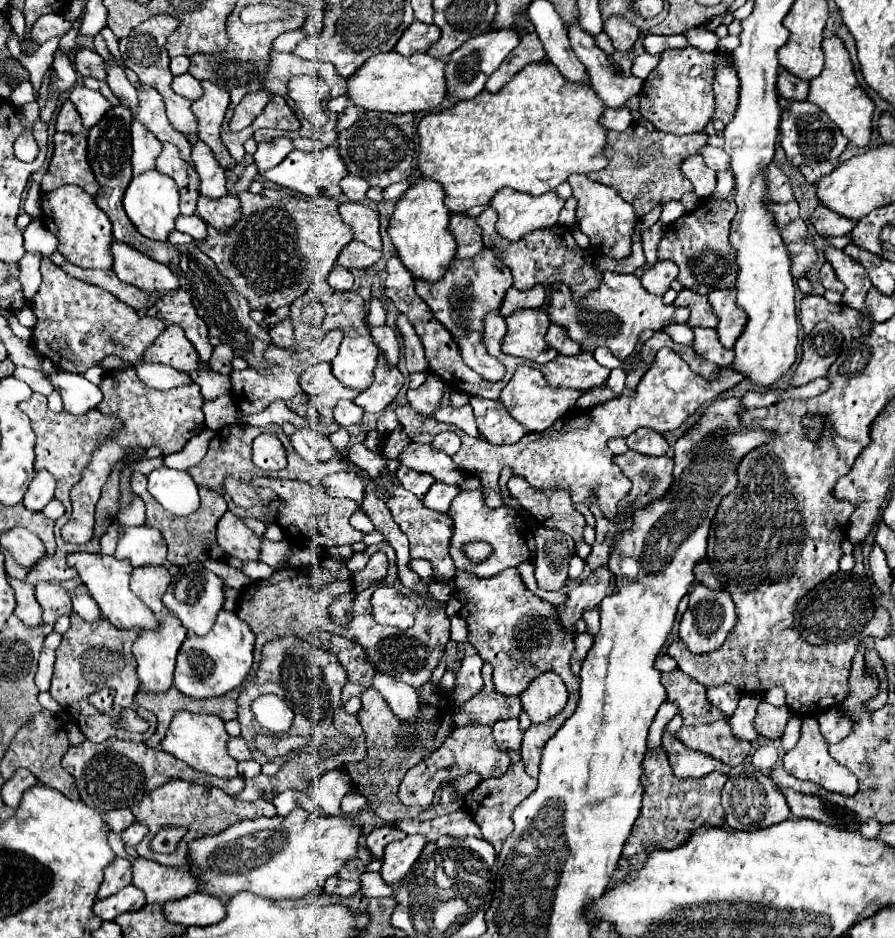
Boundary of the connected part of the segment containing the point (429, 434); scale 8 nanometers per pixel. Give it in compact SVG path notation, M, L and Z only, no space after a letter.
M396 407L394 409L398 423L414 443L430 443L438 433L442 431L452 431L452 433L462 433L458 427L444 425L440 421L434 421L430 417L418 415L412 407Z

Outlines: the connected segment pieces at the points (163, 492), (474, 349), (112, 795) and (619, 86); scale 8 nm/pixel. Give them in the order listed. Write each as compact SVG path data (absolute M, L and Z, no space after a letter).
M160 467L148 475L148 491L172 515L184 517L200 507L198 485L186 471Z
M482 249L480 255L476 255L474 259L454 259L446 271L446 277L438 283L426 283L416 279L416 293L426 301L434 317L450 331L452 339L456 339L464 363L488 381L500 381L504 377L504 365L492 355L488 355L482 341L482 323L486 313L500 309L500 303L510 287L510 269L500 263L490 249Z
M116 737L104 741L104 743L92 743L84 741L82 745L70 747L68 753L62 759L62 765L72 777L76 779L76 787L80 793L80 799L92 807L98 809L100 813L120 807L132 807L132 803L138 803L146 793L152 789L172 781L172 779L184 779L184 781L194 781L198 785L218 785L224 789L228 795L236 795L244 789L244 779L242 777L232 777L232 779L218 779L206 773L198 773L184 765L180 759L172 757L166 751L156 751L146 747L144 743L132 743L132 741L120 741Z
M578 23L570 25L568 37L574 53L586 65L590 85L596 91L596 95L604 101L604 107L624 107L630 97L640 93L642 79L632 75L626 79L622 73L618 73L610 57L596 47L594 37L582 31Z

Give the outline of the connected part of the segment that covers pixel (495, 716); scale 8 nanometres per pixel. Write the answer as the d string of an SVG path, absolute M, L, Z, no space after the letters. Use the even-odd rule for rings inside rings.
M488 663L482 667L482 679L484 679L484 689L456 709L456 715L454 715L456 725L460 725L460 727L470 725L470 723L494 725L500 719L520 715L520 711L522 711L520 697L502 695L494 689L492 667Z

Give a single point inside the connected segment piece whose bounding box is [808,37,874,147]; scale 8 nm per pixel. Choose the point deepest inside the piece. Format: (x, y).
(836, 91)

